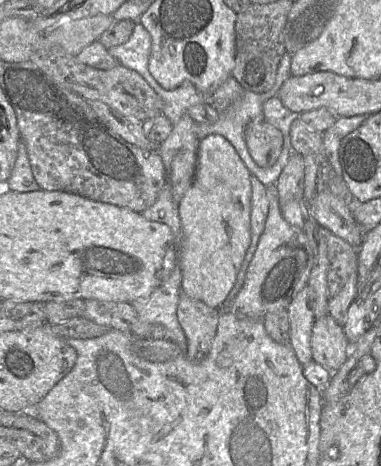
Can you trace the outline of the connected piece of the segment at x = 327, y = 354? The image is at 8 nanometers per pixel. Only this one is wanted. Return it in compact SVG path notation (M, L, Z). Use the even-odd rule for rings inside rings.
M329 314L315 319L311 334L313 361L335 372L347 360L350 347L343 326Z

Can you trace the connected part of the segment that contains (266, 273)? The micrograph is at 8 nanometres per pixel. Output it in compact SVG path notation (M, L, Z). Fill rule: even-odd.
M276 183L266 186L268 216L245 280L231 304L239 315L263 320L270 312L287 309L295 296L308 284L314 263L313 252L303 230L288 224L279 205Z

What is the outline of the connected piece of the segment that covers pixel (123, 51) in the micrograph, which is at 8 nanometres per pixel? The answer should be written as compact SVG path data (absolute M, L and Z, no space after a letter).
M137 21L134 24L134 29L129 39L119 46L111 47L109 49L109 52L111 53L112 56L114 56L118 60L120 65L138 72L145 79L148 85L160 96L160 98L165 99L165 95L163 94L163 92L165 93L165 91L171 90L165 90L164 88L162 88L150 74L148 69L150 50L151 50L150 34L142 26L142 24L139 21Z

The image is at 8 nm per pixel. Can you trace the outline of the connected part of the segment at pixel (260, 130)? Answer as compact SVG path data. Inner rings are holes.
M250 121L244 130L250 156L260 167L270 167L278 159L283 145L279 129L265 121Z

